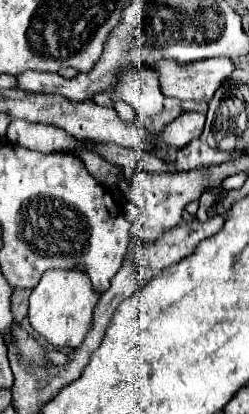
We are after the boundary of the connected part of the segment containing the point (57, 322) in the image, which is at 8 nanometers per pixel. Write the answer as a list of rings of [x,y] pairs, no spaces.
[[[46,270],[30,294],[30,324],[48,342],[60,348],[78,348],[92,328],[92,314],[102,292],[92,288],[84,270]]]

